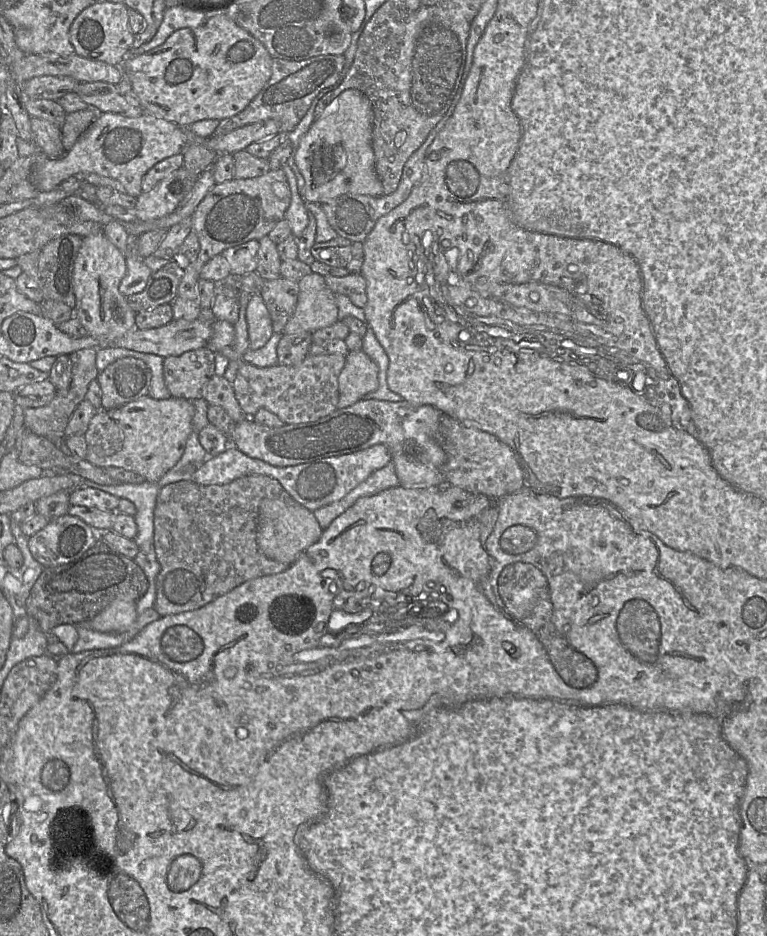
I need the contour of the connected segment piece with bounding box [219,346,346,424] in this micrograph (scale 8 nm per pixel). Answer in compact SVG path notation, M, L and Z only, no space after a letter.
M231 346L222 348L219 353L239 362L232 384L235 396L248 417L264 408L276 414L285 424L300 424L315 422L338 409L338 377L346 364L346 357L341 354L307 355L296 366L276 364L260 368L243 361Z

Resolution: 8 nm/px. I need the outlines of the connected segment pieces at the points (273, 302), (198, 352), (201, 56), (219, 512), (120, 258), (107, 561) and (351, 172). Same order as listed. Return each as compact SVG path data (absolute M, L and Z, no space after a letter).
M281 276L274 280L266 280L260 296L270 313L273 332L281 334L298 302L298 282Z
M206 346L184 352L179 356L168 356L163 361L163 376L167 389L174 398L196 400L202 397L203 388L215 375L215 353Z
M216 14L199 27L182 28L172 33L160 46L137 56L126 57L126 73L131 81L132 89L137 95L145 113L152 114L177 124L180 127L190 127L194 122L204 119L230 118L243 111L254 97L264 88L272 75L272 57L264 44L250 32L240 27L226 14Z
M260 474L246 475L228 484L201 485L181 480L161 488L154 510L154 547L161 566L154 608L161 616L198 609L247 580L280 573L291 565L267 557L258 545L259 507L265 498L292 497L278 480Z
M104 232L83 237L73 267L75 294L74 316L88 334L101 343L111 342L136 327L136 313L119 291L119 284L127 271L124 254L106 237Z
M98 539L80 558L43 570L26 600L26 612L47 633L61 624L77 625L91 620L115 599L137 601L148 587L148 578L134 559Z
M347 89L324 109L319 119L313 122L300 139L295 154L296 166L305 180L302 193L305 202L325 204L346 194L383 196L383 185L375 170L372 147L373 117L372 105L367 97L359 90Z

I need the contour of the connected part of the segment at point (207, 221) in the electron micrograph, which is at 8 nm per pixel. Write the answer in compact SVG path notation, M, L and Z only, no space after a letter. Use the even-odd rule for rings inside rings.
M283 169L269 170L266 174L247 179L233 178L215 184L192 214L192 230L197 235L200 250L197 258L184 268L178 286L178 296L198 301L197 283L202 267L215 255L250 240L268 236L275 225L284 219L291 201L291 192Z

